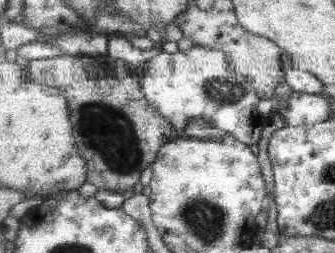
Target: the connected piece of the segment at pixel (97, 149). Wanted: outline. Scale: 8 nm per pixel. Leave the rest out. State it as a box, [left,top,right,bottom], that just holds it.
[29,53,178,194]

